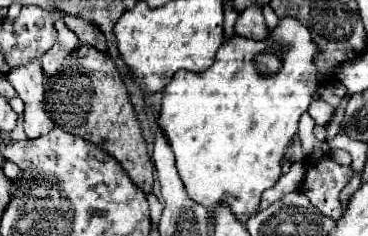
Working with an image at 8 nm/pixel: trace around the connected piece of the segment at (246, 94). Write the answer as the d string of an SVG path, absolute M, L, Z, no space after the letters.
M292 18L280 20L278 28L270 32L268 40L254 42L240 36L224 42L218 48L214 64L204 72L178 70L172 82L164 88L158 110L158 126L166 136L174 156L180 178L188 196L202 204L212 216L218 204L226 204L234 216L254 214L260 206L264 190L272 188L282 176L284 150L298 132L298 120L308 110L312 94L318 88L314 66L316 44L306 26Z

